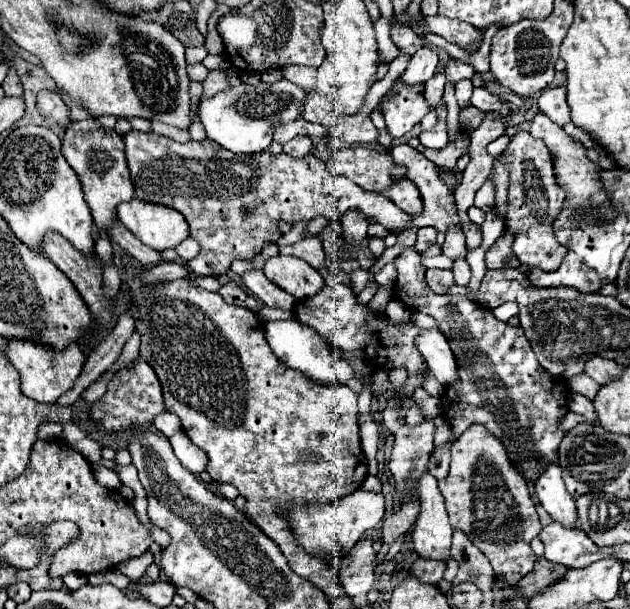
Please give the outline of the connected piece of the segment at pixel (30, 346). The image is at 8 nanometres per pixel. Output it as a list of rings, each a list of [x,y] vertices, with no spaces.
[[[8,340],[6,358],[20,372],[22,394],[42,404],[54,404],[64,392],[68,392],[86,362],[84,352],[74,342],[68,344],[64,350],[50,350],[46,344],[34,340]]]

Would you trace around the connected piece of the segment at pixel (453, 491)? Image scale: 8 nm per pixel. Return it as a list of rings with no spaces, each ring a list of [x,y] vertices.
[[[482,424],[470,426],[452,444],[450,470],[448,470],[446,480],[438,482],[438,486],[446,500],[450,526],[454,530],[462,530],[472,540],[472,544],[482,550],[482,554],[490,560],[490,564],[500,580],[504,580],[508,586],[514,586],[522,576],[526,576],[528,572],[534,570],[534,562],[538,560],[538,556],[532,552],[530,542],[532,542],[532,538],[538,536],[538,532],[542,530],[542,524],[538,520],[534,502],[530,498],[526,480],[516,472],[516,468],[508,460],[506,448],[502,446],[502,442],[498,438],[490,436]]]

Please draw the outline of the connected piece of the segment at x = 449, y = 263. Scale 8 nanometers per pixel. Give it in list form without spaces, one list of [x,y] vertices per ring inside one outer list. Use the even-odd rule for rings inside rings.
[[[440,254],[435,257],[423,257],[421,259],[422,264],[426,268],[439,268],[439,269],[446,269],[452,270],[454,261],[449,259],[447,256]]]

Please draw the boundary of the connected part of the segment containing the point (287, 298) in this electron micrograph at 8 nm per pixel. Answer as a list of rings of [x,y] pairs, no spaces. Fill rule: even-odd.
[[[252,270],[252,272],[246,272],[242,276],[242,282],[246,284],[246,288],[260,300],[264,302],[266,306],[272,306],[272,308],[282,308],[282,310],[292,310],[294,308],[294,296],[290,296],[288,292],[284,292],[282,288],[276,288],[276,284],[272,284],[264,272],[260,270]]]

